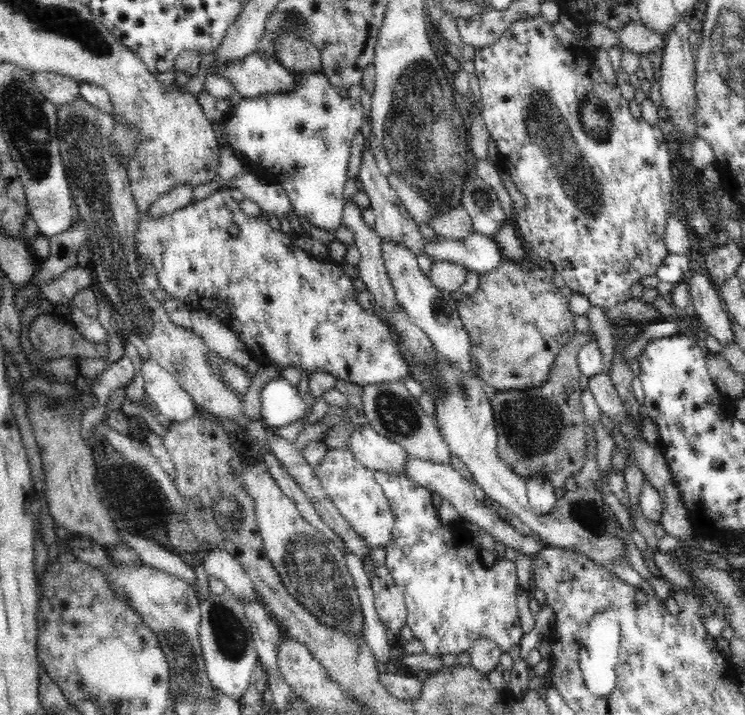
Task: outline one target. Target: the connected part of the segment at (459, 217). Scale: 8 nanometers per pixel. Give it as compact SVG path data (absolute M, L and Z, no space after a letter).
M460 204L447 212L437 213L430 227L446 240L460 240L475 232L470 214Z

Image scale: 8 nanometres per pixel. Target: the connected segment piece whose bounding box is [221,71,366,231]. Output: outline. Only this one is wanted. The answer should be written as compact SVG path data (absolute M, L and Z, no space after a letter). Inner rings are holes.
M322 71L290 73L295 78L295 85L289 91L258 98L243 97L240 103L234 106L234 114L222 123L221 129L226 146L248 158L265 180L278 183L286 190L290 207L298 217L304 218L316 228L336 231L341 226L346 202L344 186L347 180L350 144L356 132L360 130L362 121L366 119L363 104L349 96L343 97Z

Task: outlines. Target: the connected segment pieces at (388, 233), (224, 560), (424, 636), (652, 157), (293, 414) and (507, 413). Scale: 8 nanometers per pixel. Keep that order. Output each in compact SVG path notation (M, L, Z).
M364 147L362 150L358 179L363 184L363 190L365 190L369 196L371 208L376 215L376 223L374 226L376 233L383 240L392 240L393 242L402 244L414 254L427 254L426 252L423 252L423 241L425 238L420 233L418 224L410 217L407 209L402 205L400 197L394 192L394 189L390 186L386 176L379 170L370 147Z
M208 550L203 564L209 579L218 578L225 583L227 592L247 600L259 600L248 573L243 569L237 558L225 550Z
M374 471L374 478L377 480L378 485L382 488L385 497L389 501L389 505L395 520L393 524L393 536L390 540L390 544L386 547L386 560L385 564L389 568L391 575L394 577L396 584L402 587L402 592L404 592L405 605L407 606L407 625L410 626L412 632L414 633L414 638L422 641L423 651L426 654L438 658L441 654L462 654L462 652L467 652L472 648L475 640L479 638L489 638L493 640L498 646L503 650L503 652L509 652L510 648L518 646L521 644L521 638L525 635L522 631L522 626L520 625L520 616L518 615L518 607L516 606L516 587L517 587L517 568L513 561L506 558L498 558L495 563L486 567L480 557L480 550L476 549L474 542L472 541L473 533L468 530L462 523L462 521L452 522L444 524L440 515L438 515L438 510L436 506L432 503L432 492L417 483L411 481L408 477L404 475L388 474L384 471Z
M538 13L536 16L532 18L527 18L526 20L515 20L510 23L510 26L506 29L506 32L498 38L498 40L492 46L486 46L484 48L475 49L475 53L473 54L473 59L471 62L474 64L475 74L477 75L479 88L480 88L480 104L482 104L482 116L484 122L486 123L486 127L488 127L488 131L490 131L490 136L493 139L493 142L497 145L498 149L498 158L500 162L504 163L506 166L506 170L508 170L509 183L515 184L516 188L519 192L524 194L528 203L525 208L522 210L517 210L512 207L512 218L511 222L514 222L518 225L518 228L522 232L522 236L524 239L532 245L532 249L534 253L536 253L540 258L549 261L555 267L557 273L562 275L562 280L566 283L566 287L572 289L573 293L580 293L586 297L591 302L592 306L598 306L598 308L602 308L602 310L610 310L614 304L618 304L620 302L626 302L627 300L632 299L632 295L630 295L630 289L634 283L640 283L642 278L647 275L654 275L657 272L657 269L660 267L660 264L663 262L666 256L669 256L669 251L667 250L666 244L664 243L664 236L666 233L666 226L668 220L671 218L672 213L672 156L670 156L670 152L668 151L668 146L666 145L666 139L664 139L662 131L657 126L652 126L646 119L642 118L640 120L634 118L632 112L630 112L630 104L626 98L622 97L620 93L620 85L616 87L612 87L612 83L608 83L602 75L600 75L600 69L594 63L594 60L591 59L591 53L587 52L584 55L587 60L583 63L578 61L578 55L575 52L571 51L570 48L566 48L566 46L562 45L558 38L556 38L556 34L552 31L552 23L548 22L548 20Z
M282 377L267 382L260 393L261 417L270 427L280 427L306 417L311 408L307 408L305 397L302 399L296 386L288 384Z
M590 330L588 333L576 332L573 339L562 348L558 358L554 360L553 366L549 370L549 379L545 383L537 387L528 387L522 392L517 392L514 389L496 391L490 400L498 431L496 448L498 457L512 469L512 472L524 479L540 476L552 482L558 492L560 492L560 488L564 488L567 478L576 474L586 460L586 421L581 405L583 387L579 381L581 372L577 360L580 348L592 339L595 337Z

